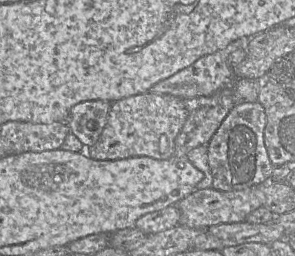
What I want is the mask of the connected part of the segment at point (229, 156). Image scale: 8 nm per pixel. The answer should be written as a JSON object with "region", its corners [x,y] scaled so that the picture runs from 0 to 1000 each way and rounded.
{"region":[[[875,395],[810,402],[780,430],[702,559],[719,734],[746,746],[827,742],[912,711],[929,645],[898,570],[898,488],[898,430]]]}

